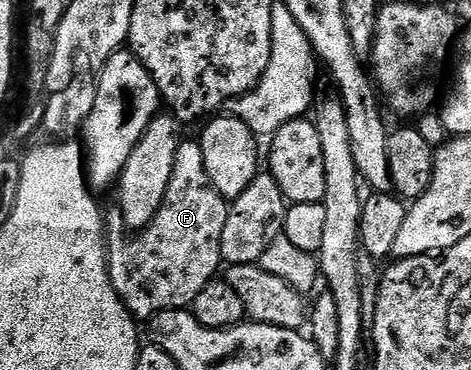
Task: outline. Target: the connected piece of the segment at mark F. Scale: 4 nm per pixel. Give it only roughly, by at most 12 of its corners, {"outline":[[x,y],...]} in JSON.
{"outline":[[180,144],[161,211],[107,270],[132,317],[187,309],[223,261],[228,198]]}

